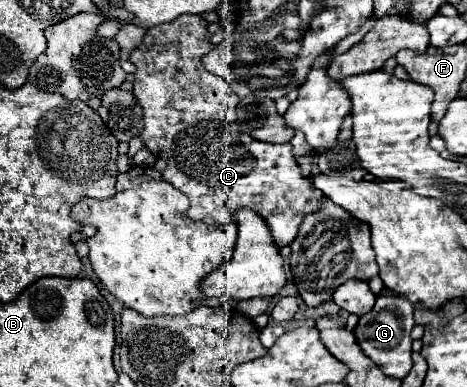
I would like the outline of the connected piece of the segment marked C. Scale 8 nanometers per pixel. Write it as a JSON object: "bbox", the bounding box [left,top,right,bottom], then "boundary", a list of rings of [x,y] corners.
{"bbox":[130,16,322,246],"boundary":[[[178,16],[170,24],[150,28],[142,44],[130,54],[130,62],[134,62],[138,68],[134,74],[136,80],[132,94],[136,94],[136,100],[144,110],[144,130],[140,138],[156,158],[166,160],[168,166],[162,172],[162,178],[188,196],[190,208],[184,212],[186,218],[200,220],[204,224],[224,224],[226,216],[232,216],[240,208],[250,208],[266,220],[276,246],[288,246],[296,238],[302,218],[308,212],[318,210],[322,192],[316,190],[308,178],[302,178],[290,144],[266,144],[254,138],[230,138],[226,126],[234,122],[236,104],[240,98],[232,92],[226,80],[206,72],[202,66],[202,56],[214,48],[210,44],[206,26],[208,22],[204,22],[202,16]]]}

